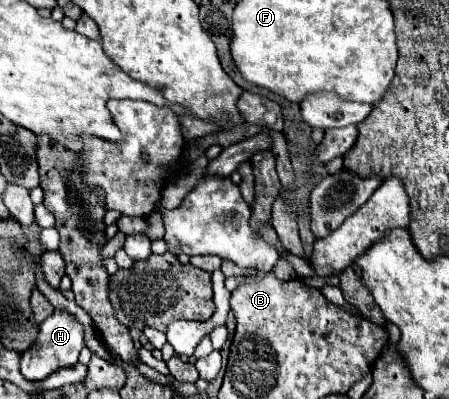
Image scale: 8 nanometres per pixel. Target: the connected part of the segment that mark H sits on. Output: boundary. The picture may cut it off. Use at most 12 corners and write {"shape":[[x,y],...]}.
{"shape":[[54,311],[20,371],[42,381],[72,367],[84,347],[84,325]]}

